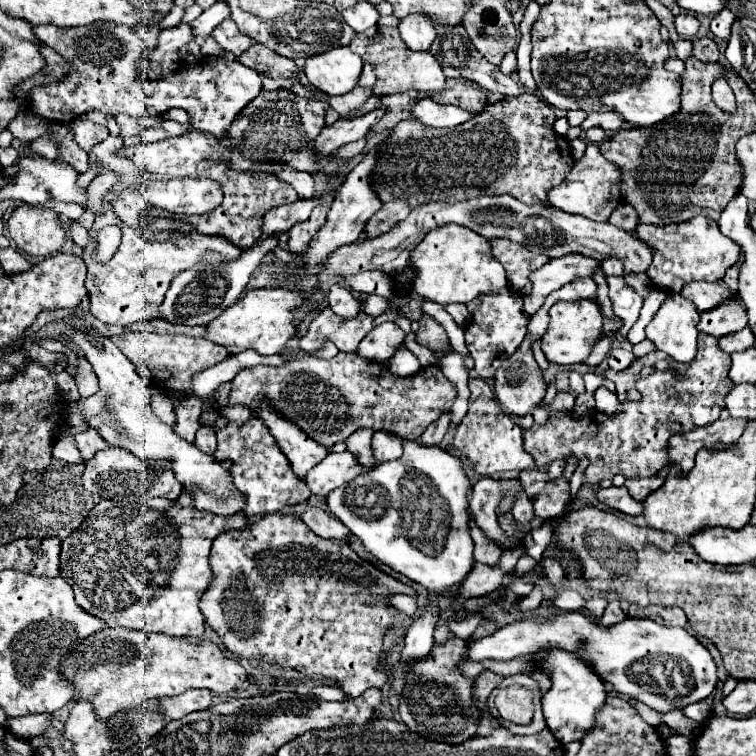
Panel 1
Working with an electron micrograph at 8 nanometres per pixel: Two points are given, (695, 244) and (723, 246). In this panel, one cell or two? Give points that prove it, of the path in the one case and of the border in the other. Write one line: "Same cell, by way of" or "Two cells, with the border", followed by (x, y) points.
Same cell, by way of (709, 246)

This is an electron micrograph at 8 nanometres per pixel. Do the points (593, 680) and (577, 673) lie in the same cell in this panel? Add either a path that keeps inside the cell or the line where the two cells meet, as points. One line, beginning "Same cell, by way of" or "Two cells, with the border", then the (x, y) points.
Same cell, by way of (585, 678)

